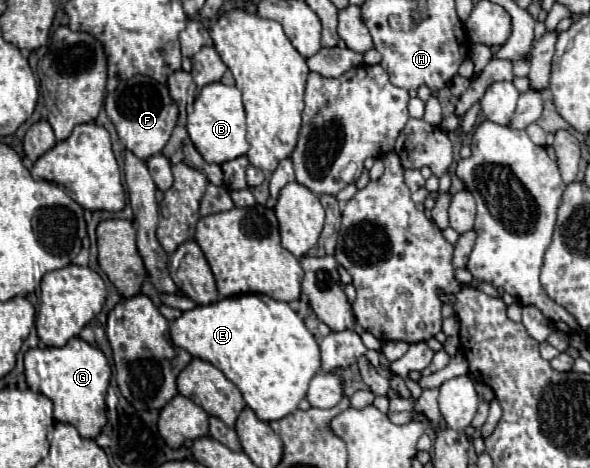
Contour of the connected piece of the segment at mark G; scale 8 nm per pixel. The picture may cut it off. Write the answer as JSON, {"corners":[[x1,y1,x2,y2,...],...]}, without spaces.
{"corners":[[73,337,65,347,37,347,25,353,27,385,35,393,43,393,53,401,53,417,71,423,85,439,95,439,107,423,105,397,111,367,103,351,89,345,81,337]]}

